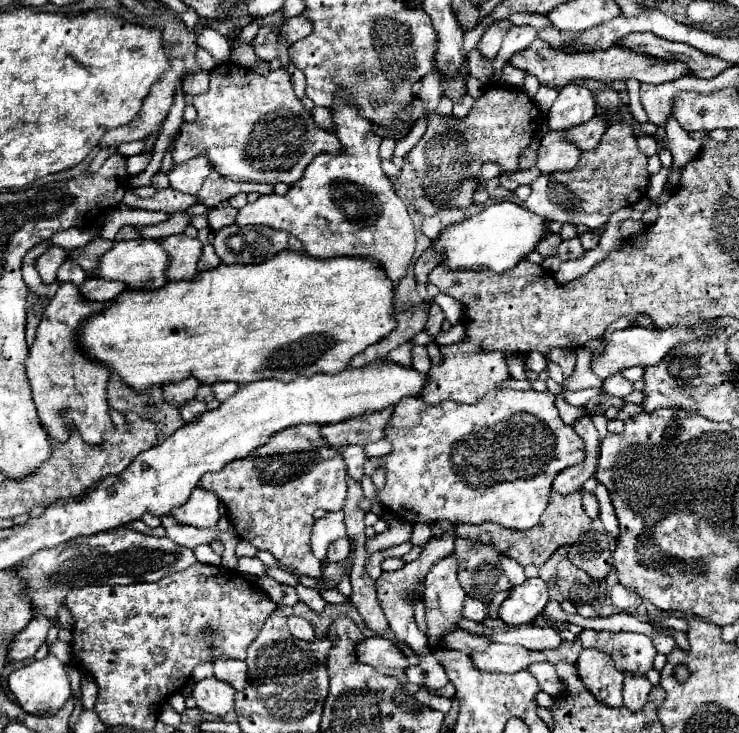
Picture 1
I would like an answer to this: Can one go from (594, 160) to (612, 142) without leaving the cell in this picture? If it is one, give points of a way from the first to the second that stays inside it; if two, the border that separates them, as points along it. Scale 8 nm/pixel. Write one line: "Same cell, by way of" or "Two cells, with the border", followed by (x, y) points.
Same cell, by way of (611, 149)

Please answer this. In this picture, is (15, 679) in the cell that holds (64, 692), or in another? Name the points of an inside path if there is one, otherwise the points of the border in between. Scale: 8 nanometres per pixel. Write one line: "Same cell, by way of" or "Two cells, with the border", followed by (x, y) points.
Same cell, by way of (39, 688)

